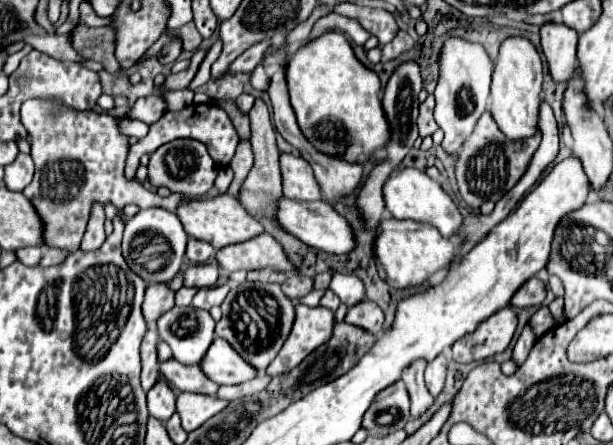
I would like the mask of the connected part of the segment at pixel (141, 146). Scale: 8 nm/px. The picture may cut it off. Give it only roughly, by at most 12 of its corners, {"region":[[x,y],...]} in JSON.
{"region":[[192,104],[164,112],[144,138],[130,146],[126,178],[142,154],[176,138],[208,146],[228,166],[238,134],[218,104]]}

